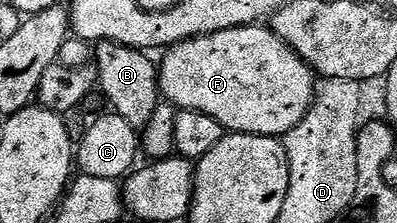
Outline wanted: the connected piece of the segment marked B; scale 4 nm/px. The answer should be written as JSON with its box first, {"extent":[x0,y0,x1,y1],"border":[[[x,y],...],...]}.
{"extent":[93,43,161,129],"border":[[[100,43],[93,51],[93,66],[99,73],[98,90],[103,90],[105,98],[111,102],[110,110],[116,115],[125,117],[125,121],[129,121],[129,125],[133,125],[136,129],[142,129],[149,121],[149,117],[153,117],[153,109],[157,109],[157,105],[161,102],[161,92],[159,89],[159,72],[157,63],[150,59],[147,51],[134,51],[132,47],[125,45],[117,45],[116,43]]]}

